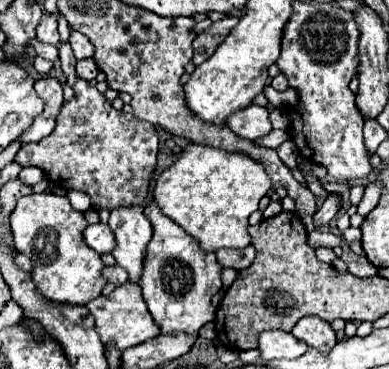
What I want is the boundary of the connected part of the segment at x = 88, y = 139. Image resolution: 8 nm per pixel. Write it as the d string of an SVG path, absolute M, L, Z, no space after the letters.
M68 43L60 47L62 71L66 83L74 89L74 97L62 107L54 133L38 143L24 143L16 153L16 163L22 167L38 167L46 173L48 181L66 191L78 189L90 195L94 209L116 209L124 205L142 205L158 157L156 129L136 119L132 113L116 111L110 101L76 75L76 57Z

